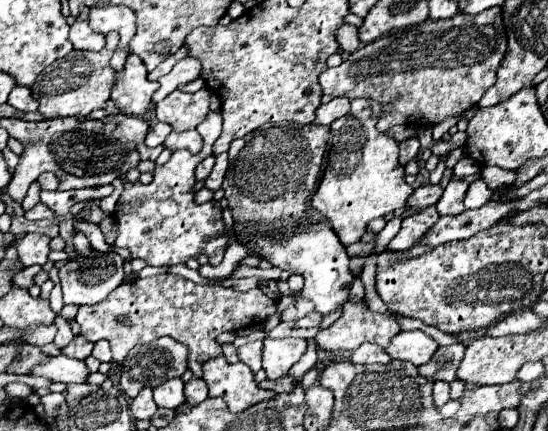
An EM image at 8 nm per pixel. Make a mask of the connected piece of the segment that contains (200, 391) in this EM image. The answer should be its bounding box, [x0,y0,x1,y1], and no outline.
[185,378,207,404]

